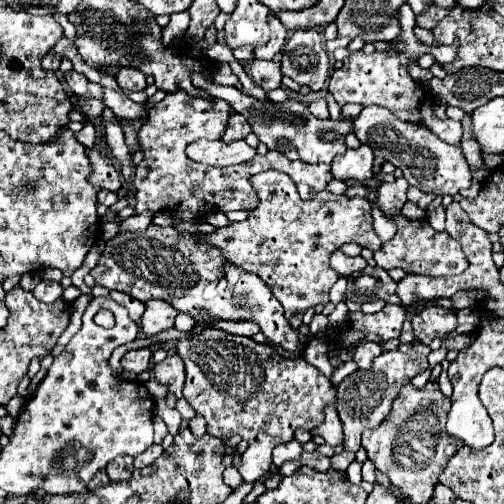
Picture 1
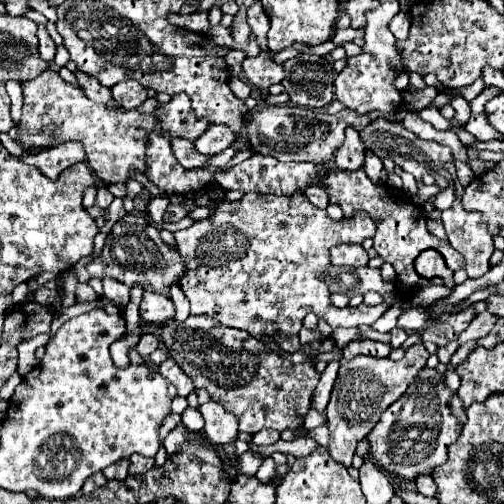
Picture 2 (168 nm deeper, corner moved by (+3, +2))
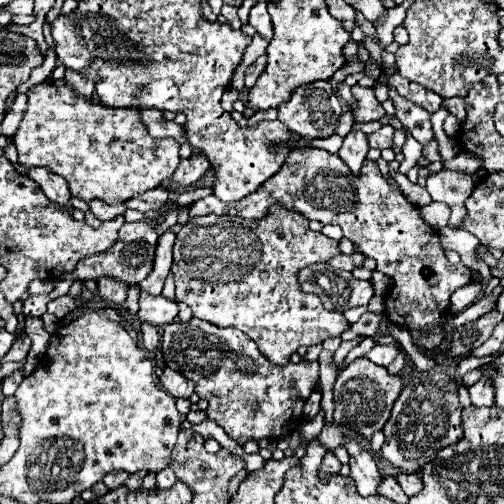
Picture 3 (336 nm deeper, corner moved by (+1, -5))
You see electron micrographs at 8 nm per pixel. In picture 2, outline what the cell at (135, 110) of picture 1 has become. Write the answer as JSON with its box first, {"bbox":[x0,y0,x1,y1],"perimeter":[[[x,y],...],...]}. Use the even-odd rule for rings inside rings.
{"bbox":[75,71,117,105],"perimeter":[[[77,71],[75,73],[79,85],[83,87],[85,95],[95,101],[95,103],[101,103],[101,105],[117,105],[117,101],[113,101],[113,95],[111,95],[111,89],[105,89],[99,81],[93,81],[93,77],[89,77],[87,73],[81,73]]]}

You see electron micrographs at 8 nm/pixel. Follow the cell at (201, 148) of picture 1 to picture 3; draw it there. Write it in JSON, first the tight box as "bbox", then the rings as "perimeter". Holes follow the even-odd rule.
{"bbox":[13,82,179,204],"perimeter":[[[41,82],[27,92],[27,98],[27,110],[23,112],[19,130],[13,136],[19,150],[19,164],[25,168],[41,166],[63,176],[75,198],[85,202],[97,198],[107,204],[119,204],[157,188],[179,166],[179,144],[173,138],[151,138],[139,120],[139,110],[135,108],[107,108],[95,98],[79,96],[69,84],[47,86],[47,82]]]}

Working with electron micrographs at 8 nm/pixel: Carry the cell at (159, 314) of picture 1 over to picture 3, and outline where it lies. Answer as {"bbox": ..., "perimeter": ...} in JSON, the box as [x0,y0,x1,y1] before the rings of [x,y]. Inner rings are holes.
{"bbox":[139,292,179,326],"perimeter":[[[141,292],[139,298],[139,320],[149,322],[153,326],[165,326],[171,324],[179,314],[177,302],[165,298],[165,296],[151,296],[147,292]]]}

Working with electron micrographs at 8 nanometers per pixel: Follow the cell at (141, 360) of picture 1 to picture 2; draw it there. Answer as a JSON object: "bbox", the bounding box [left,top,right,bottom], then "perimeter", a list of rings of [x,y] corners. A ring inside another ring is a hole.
{"bbox":[135,333,157,359],"perimeter":[[[143,333],[141,335],[141,339],[139,339],[139,343],[135,345],[135,351],[143,357],[143,359],[147,359],[155,349],[157,349],[157,337],[155,335],[151,335],[151,333]]]}

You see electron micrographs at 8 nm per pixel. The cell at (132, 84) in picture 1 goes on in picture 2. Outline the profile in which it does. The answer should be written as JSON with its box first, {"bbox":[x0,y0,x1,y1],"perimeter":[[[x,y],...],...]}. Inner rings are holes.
{"bbox":[113,81,147,109],"perimeter":[[[121,81],[117,85],[113,85],[113,97],[117,99],[119,107],[123,109],[135,109],[137,105],[141,105],[147,99],[147,91],[139,81]]]}

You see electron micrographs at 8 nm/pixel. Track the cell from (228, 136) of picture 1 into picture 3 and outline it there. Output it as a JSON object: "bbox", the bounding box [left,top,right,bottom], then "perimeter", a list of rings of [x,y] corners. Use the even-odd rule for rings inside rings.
{"bbox":[161,154,211,190],"perimeter":[[[203,154],[191,156],[189,160],[181,160],[179,168],[175,170],[175,176],[167,178],[161,186],[169,188],[169,190],[181,190],[181,188],[197,182],[209,168],[211,168],[211,164],[207,162],[207,158]]]}

